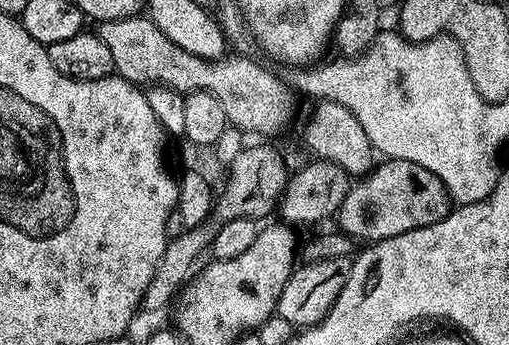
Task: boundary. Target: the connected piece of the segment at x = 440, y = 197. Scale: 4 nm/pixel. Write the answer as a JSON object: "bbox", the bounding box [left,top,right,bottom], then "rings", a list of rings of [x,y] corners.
{"bbox":[335,158,451,244],"rings":[[[385,158],[350,185],[343,204],[336,212],[335,222],[341,225],[338,226],[340,233],[372,244],[403,236],[403,232],[411,232],[415,228],[427,228],[427,224],[446,218],[450,209],[451,199],[439,176],[427,172],[427,168],[419,168],[419,164],[411,164],[411,160]]]}

